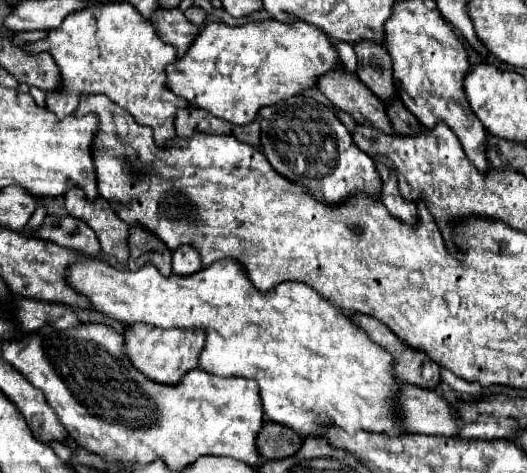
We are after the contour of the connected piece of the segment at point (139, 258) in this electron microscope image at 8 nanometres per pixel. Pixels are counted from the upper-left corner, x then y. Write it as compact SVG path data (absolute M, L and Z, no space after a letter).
M131 227L129 247L131 247L131 257L127 261L127 267L131 271L141 269L145 263L153 263L165 277L171 275L171 251L153 233L141 227Z

